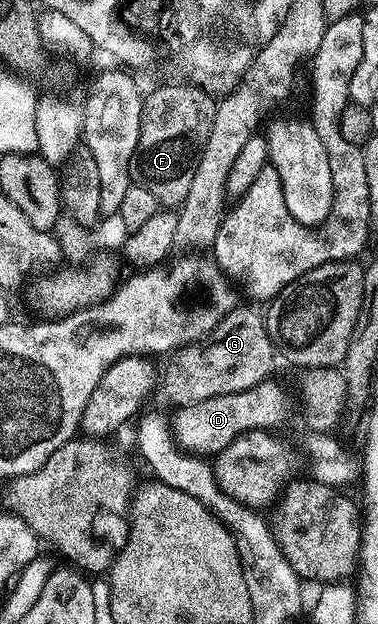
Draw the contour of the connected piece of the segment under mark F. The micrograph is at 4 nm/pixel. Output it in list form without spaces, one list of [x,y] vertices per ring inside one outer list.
[[[165,84],[144,97],[141,105],[139,142],[133,155],[132,183],[146,187],[161,206],[180,206],[187,198],[187,189],[203,146],[211,138],[211,126],[217,113],[217,100],[209,92],[193,84]]]

